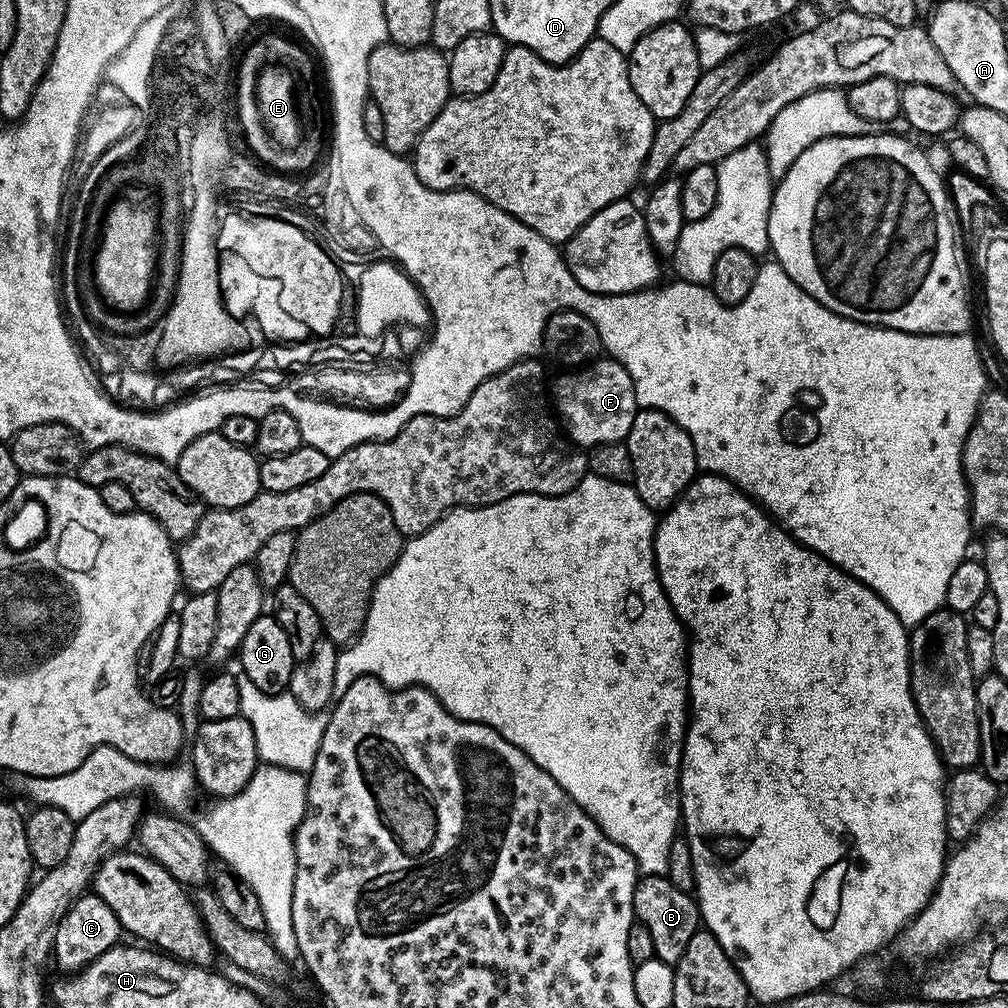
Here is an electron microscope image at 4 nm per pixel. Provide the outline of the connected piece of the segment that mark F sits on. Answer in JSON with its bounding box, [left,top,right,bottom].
[554,358,638,444]

